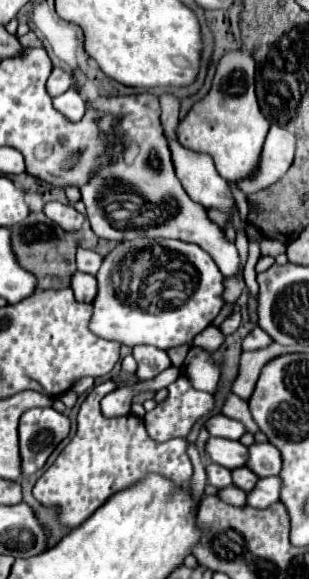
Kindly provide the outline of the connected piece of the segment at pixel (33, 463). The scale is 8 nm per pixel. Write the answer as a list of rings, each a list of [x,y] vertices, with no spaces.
[[[30,408],[20,418],[22,476],[38,472],[54,448],[68,436],[70,420],[54,408]]]

